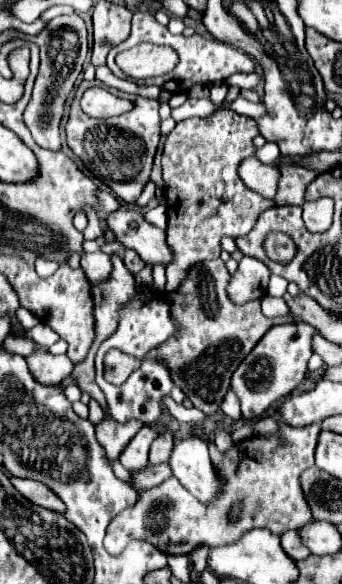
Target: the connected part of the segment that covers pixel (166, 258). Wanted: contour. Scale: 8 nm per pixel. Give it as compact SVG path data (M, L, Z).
M120 207L104 217L114 239L124 247L134 249L146 263L170 263L170 249L166 245L166 233L150 225L136 209Z

